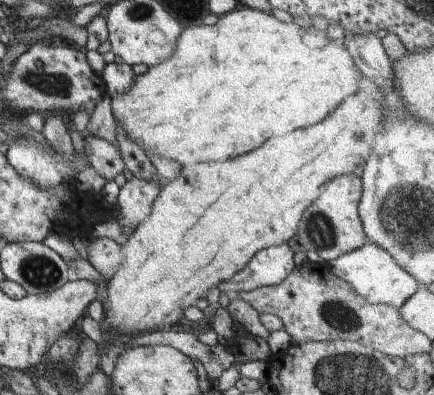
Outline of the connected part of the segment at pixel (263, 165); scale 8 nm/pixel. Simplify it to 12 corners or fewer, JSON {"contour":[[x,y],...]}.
{"contour":[[373,79],[313,127],[182,167],[103,309],[170,328],[296,235],[373,147]]}

